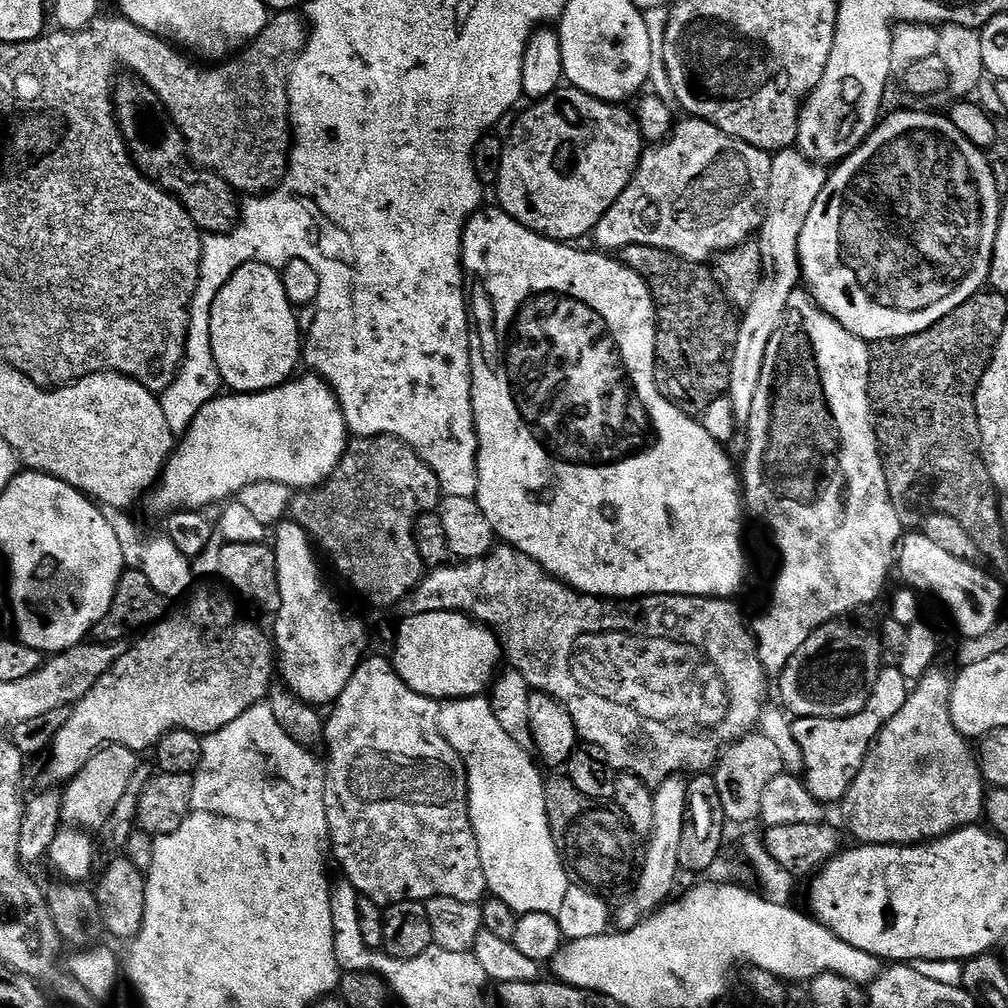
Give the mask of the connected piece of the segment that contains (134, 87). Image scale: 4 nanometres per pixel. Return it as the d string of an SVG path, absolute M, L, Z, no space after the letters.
M139 78L127 79L115 81L112 89L112 111L116 123L120 125L120 134L132 163L145 180L152 181L176 197L201 233L222 236L231 232L237 227L242 207L237 193L216 173L194 166L180 129L173 126L172 117L168 115L156 91Z

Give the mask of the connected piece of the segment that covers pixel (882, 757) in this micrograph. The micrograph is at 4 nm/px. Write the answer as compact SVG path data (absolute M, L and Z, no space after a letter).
M940 670L928 671L920 680L917 688L913 687L908 693L907 700L890 718L890 722L885 724L879 736L876 737L873 745L868 750L868 755L864 758L864 763L860 765L859 772L852 779L852 784L848 791L842 797L844 803L844 824L843 827L852 831L853 841L865 844L899 844L907 846L909 844L927 844L930 840L940 840L943 836L949 836L952 832L957 832L959 828L971 828L983 817L984 814L984 797L986 795L986 781L979 771L974 767L974 756L968 753L969 741L956 729L954 722L949 714L950 694L952 693L952 680L950 676Z

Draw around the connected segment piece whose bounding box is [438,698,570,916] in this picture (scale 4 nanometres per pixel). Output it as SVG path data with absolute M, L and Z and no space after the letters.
M457 699L444 707L446 708L439 709L438 712L440 732L448 740L453 753L457 757L460 755L460 760L464 763L464 776L468 779L468 796L466 792L468 817L476 835L488 892L517 914L555 916L558 910L562 910L562 901L566 899L570 887L570 873L560 858L560 851L556 848L550 830L544 797L546 780L545 777L540 777L541 769L534 763L531 755L528 757L520 749L521 741L506 730L502 730L487 699Z

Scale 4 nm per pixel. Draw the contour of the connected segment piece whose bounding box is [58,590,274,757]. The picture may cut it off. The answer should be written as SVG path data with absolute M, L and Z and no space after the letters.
M193 591L191 595L180 604L182 605L185 603L181 608L174 609L168 617L165 615L159 622L153 623L151 627L143 633L145 636L142 637L125 656L124 654L121 655L116 663L113 664L112 668L97 681L96 685L90 689L87 694L85 694L84 699L71 709L71 716L58 733L59 742L61 741L64 744L69 744L70 747L77 748L78 751L84 752L83 755L85 757L93 756L96 752L99 752L100 749L107 748L110 744L126 746L132 752L143 754L147 748L148 751L155 749L156 745L160 743L160 740L167 732L172 732L176 728L185 728L187 732L193 732L195 736L201 738L207 738L211 732L212 735L219 734L223 728L228 728L230 726L230 722L234 722L242 714L250 712L255 704L261 703L261 701L269 695L270 689L268 690L268 687L272 684L272 676L274 680L274 644L270 639L269 633L267 636L254 621L247 620L247 618L240 613L239 606L241 607L241 605L237 603L231 595L228 596L223 596L220 592Z

